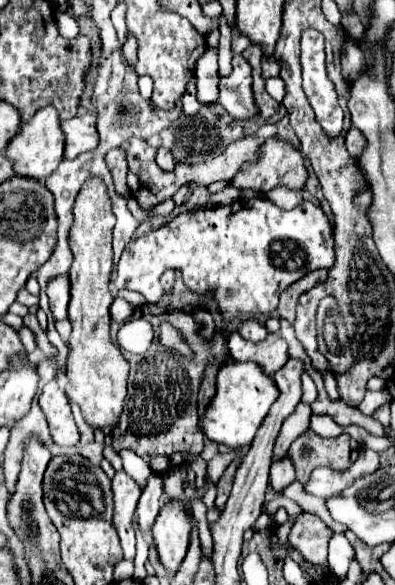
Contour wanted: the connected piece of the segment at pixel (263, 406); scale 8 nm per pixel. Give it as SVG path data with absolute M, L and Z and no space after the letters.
M232 362L228 366L222 366L216 376L216 394L204 412L200 430L208 440L216 444L224 444L230 450L246 450L276 398L278 388L274 380L266 376L258 364Z

